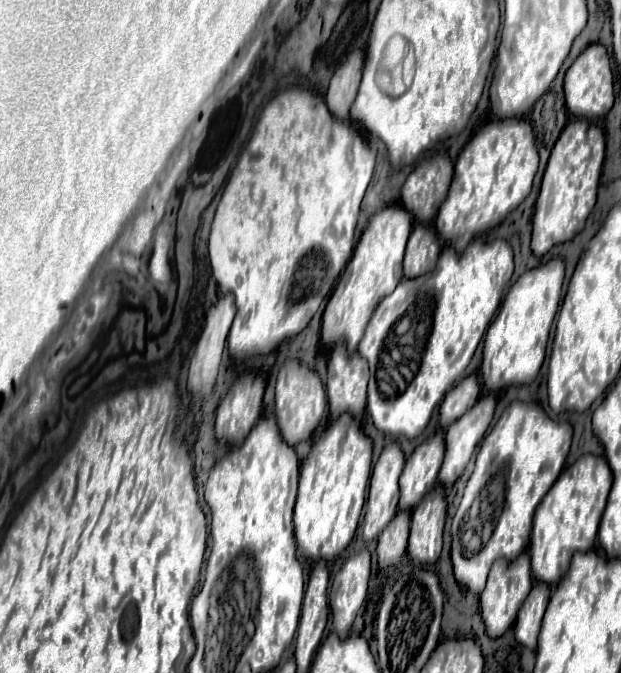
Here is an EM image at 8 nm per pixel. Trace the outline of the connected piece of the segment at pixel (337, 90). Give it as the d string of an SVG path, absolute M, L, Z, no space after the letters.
M352 50L330 78L326 104L330 112L340 120L348 118L350 106L354 102L354 96L362 78L362 68L364 68L364 52Z

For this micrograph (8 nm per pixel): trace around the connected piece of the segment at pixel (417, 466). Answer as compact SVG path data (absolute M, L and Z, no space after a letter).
M442 428L414 448L400 476L400 510L412 510L436 486L444 452L446 440Z

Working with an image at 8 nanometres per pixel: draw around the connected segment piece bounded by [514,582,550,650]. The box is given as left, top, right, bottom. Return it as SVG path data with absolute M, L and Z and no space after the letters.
M534 582L516 618L516 628L514 628L516 640L532 650L536 648L536 642L538 642L538 632L540 632L540 624L542 624L542 616L546 612L548 600L550 600L550 586L544 586L544 582Z

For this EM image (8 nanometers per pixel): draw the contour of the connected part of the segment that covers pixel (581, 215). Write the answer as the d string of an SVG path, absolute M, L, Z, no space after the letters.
M578 118L566 124L560 138L556 140L548 166L542 178L536 212L532 220L532 254L542 256L554 244L570 240L582 230L594 202L604 160L604 132L590 120Z

